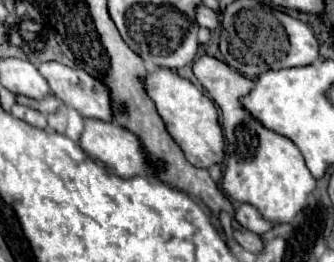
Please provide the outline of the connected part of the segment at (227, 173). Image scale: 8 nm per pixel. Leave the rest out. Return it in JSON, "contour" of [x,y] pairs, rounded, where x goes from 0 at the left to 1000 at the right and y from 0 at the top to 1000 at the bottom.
{"contour":[[[611,206],[581,229],[575,275],[665,420],[665,496],[677,527],[665,664],[671,740],[719,779],[754,779],[784,817],[784,832],[814,855],[868,851],[892,866],[907,836],[901,805],[922,775],[922,740],[946,718],[946,687],[916,641],[898,573],[880,557],[880,542],[814,496],[796,496],[737,420],[725,420],[713,382],[725,359],[749,351],[754,313],[713,282],[713,267],[677,252],[665,229],[629,206]]]}

